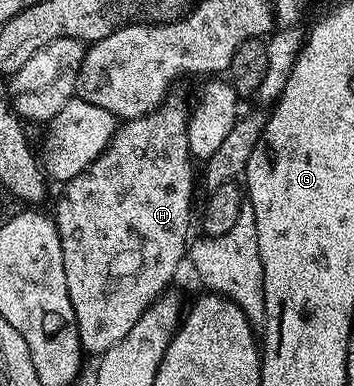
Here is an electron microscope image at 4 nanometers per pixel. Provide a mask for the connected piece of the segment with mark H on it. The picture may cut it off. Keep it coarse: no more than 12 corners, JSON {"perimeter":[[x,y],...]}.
{"perimeter":[[189,109],[123,121],[54,219],[85,353],[185,259]]}

